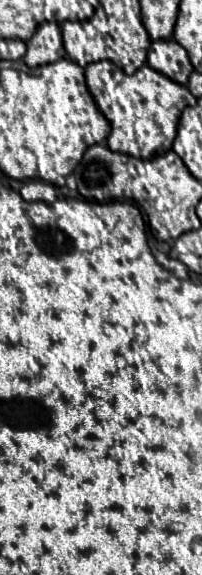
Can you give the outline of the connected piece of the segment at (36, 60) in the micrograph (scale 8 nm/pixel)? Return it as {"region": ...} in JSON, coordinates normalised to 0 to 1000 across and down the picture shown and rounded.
{"region":[[[233,37],[183,47],[163,64],[134,71],[134,92],[114,106],[144,117],[193,117],[223,110],[262,110],[282,103],[322,99],[312,71],[302,71],[302,50],[272,37]]]}

